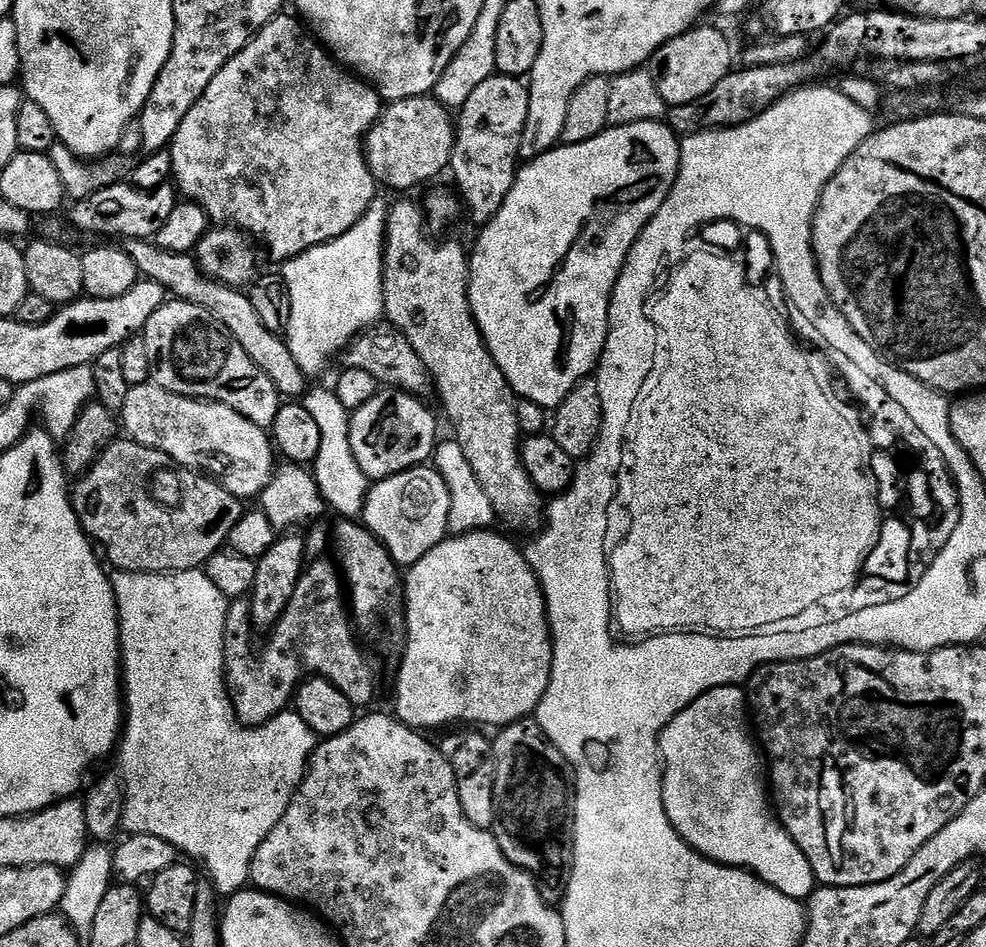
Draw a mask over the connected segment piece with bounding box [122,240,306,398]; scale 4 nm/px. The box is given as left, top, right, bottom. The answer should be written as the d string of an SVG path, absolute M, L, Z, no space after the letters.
M125 240L122 247L126 254L130 254L130 262L134 262L137 273L143 279L161 284L169 297L206 309L247 350L254 366L258 366L258 370L272 379L281 397L300 398L305 395L306 377L298 362L294 362L294 354L290 354L287 339L262 326L258 313L254 311L252 297L247 291L212 280L200 269L195 255L187 252L171 252L159 248L152 240Z

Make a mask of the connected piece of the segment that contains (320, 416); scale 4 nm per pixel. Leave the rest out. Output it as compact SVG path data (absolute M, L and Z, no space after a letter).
M309 387L302 402L306 410L314 414L314 422L318 422L318 431L322 433L322 447L318 449L318 458L314 465L316 487L320 490L320 496L325 505L331 511L333 508L340 518L359 517L364 511L364 500L368 497L370 481L366 474L362 474L362 466L358 466L352 453L345 409L337 405L336 394L331 387Z

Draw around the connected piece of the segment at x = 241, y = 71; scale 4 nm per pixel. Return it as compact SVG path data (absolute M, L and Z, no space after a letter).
M281 14L275 16L271 22L253 36L245 48L218 74L214 74L214 82L206 86L202 98L194 102L190 114L182 118L182 126L178 126L178 134L174 134L170 145L172 156L172 175L175 187L179 195L185 201L202 206L209 221L216 226L228 225L239 228L253 241L262 243L268 247L268 252L279 262L287 262L296 256L301 256L306 250L328 244L331 240L337 240L346 230L353 228L366 214L366 210L378 199L378 183L368 169L365 156L365 140L368 132L378 122L382 111L382 97L371 84L361 77L345 70L330 55L327 48L312 35L311 31L295 15Z

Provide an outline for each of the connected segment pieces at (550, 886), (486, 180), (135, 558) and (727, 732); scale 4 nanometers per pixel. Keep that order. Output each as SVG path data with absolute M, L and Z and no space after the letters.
M535 719L507 724L495 735L492 740L492 749L496 755L494 822L490 831L508 861L538 881L544 901L553 906L559 905L568 893L568 878L572 871L570 809L574 804L574 784L570 779L568 760L556 749L554 742L546 738Z
M499 74L479 83L470 98L458 109L456 145L450 175L456 179L455 191L463 207L472 211L472 220L476 226L489 224L494 214L498 214L506 194L510 194L510 186L521 163L522 134L526 130L529 114L527 83L519 76Z
M129 438L117 439L115 443L109 445L100 457L93 462L88 472L79 477L75 481L74 487L71 489L72 505L76 511L76 516L80 520L80 526L88 533L89 537L97 545L104 547L103 555L108 555L107 563L113 569L122 572L185 572L191 568L203 569L210 557L216 552L221 551L228 544L230 534L234 530L234 526L238 526L238 522L244 516L246 508L242 500L235 497L234 494L227 493L222 486L216 483L215 480L206 475L201 475L198 472L188 468L177 467L176 464L169 461L165 453L160 453L156 449L148 449L146 446L139 445L138 442Z
M731 684L702 694L686 710L677 714L660 733L660 759L664 769L662 802L674 830L701 856L727 868L742 868L762 882L774 886L786 898L801 902L816 891L818 881L806 854L790 838L770 807L770 788L766 783L766 764L750 731L748 698L743 687Z

